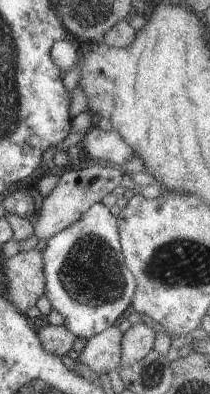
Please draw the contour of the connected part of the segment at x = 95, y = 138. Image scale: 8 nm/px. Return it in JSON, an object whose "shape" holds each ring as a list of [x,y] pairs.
{"shape":[[[94,124],[87,132],[79,145],[82,147],[82,156],[90,162],[109,163],[116,167],[135,155],[132,147],[127,145],[117,130],[105,131]]]}

